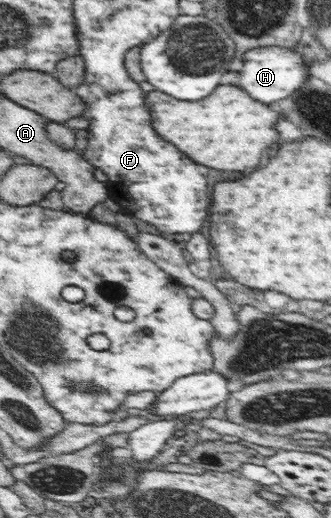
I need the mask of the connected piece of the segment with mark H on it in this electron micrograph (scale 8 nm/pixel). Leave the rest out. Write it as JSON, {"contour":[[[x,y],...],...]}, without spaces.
{"contour":[[[279,46],[257,47],[253,51],[249,50],[241,58],[241,70],[238,70],[237,85],[243,87],[253,99],[263,101],[263,103],[273,103],[281,101],[289,95],[293,95],[297,89],[301,89],[307,79],[312,77],[309,66],[305,60],[295,54],[291,48]]]}

